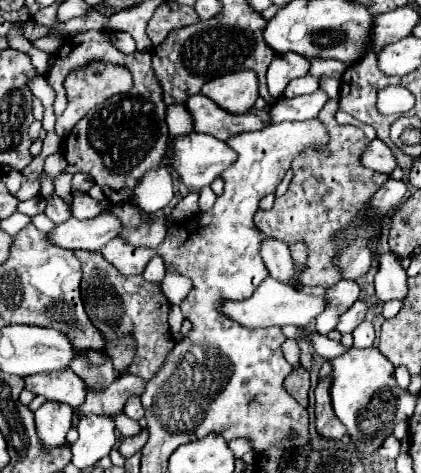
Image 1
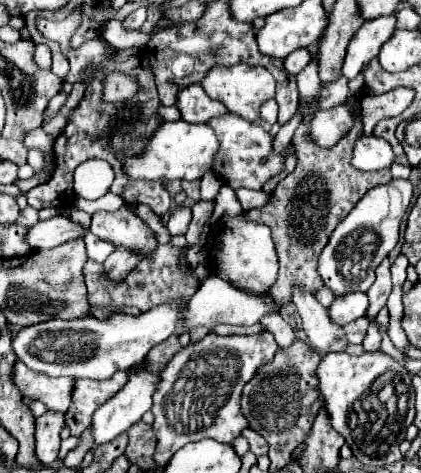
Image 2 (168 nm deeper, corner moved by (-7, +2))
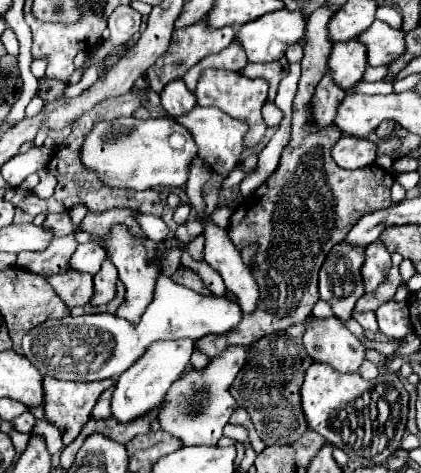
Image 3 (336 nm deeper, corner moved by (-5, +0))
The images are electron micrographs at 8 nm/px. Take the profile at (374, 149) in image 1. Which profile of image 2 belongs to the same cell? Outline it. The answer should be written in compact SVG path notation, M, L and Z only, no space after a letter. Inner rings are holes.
M363 136L355 142L351 164L363 172L375 172L389 168L395 162L393 148L387 140L375 136Z

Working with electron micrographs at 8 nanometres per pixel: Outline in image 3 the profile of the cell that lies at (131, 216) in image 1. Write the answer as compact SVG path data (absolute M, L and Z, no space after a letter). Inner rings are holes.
M105 260L101 264L101 270L95 274L95 280L93 280L95 286L93 286L93 296L91 296L89 304L99 306L99 304L107 304L109 300L113 300L115 280L117 280L117 270L109 260Z

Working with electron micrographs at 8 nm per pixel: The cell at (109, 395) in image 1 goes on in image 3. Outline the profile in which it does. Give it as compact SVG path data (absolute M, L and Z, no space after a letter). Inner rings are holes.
M45 376L43 378L43 388L45 388L45 418L49 424L57 426L61 430L63 436L63 444L71 444L77 434L81 432L81 426L89 420L89 414L97 402L97 398L101 396L103 390L107 390L109 386L113 386L115 380L99 380L99 382L67 382L67 380L57 380L53 376Z

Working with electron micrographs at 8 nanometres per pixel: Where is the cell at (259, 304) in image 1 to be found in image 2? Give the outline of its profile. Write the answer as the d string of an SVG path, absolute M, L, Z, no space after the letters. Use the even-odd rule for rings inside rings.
M207 278L201 282L199 290L191 296L189 304L173 302L155 306L141 316L129 316L121 312L113 312L109 320L77 318L77 320L61 320L53 318L43 324L33 324L21 328L13 338L11 346L17 358L31 370L43 372L49 376L73 376L73 378L93 378L105 380L111 378L117 370L127 370L133 364L143 362L145 354L159 342L167 340L171 334L179 336L185 328L207 326L213 324L233 324L233 326L253 326L263 316L281 314L283 306L275 302L275 298L267 294L249 296L243 300L243 290L235 290L221 278Z

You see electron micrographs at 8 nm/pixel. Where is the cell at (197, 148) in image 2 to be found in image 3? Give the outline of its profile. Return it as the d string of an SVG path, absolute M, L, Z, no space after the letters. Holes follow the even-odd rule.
M115 118L97 122L91 132L85 136L81 144L81 162L87 170L95 172L97 178L105 186L113 188L129 188L129 190L149 190L159 186L171 186L179 188L187 182L189 162L197 156L197 144L193 142L193 136L185 132L183 126L179 126L175 120L169 118Z

